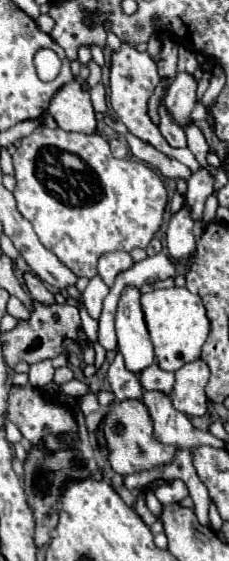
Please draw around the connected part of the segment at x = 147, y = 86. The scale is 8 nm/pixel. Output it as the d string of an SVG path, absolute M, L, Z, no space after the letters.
M122 41L120 49L112 51L112 65L110 65L110 103L112 103L112 109L114 109L116 117L128 127L128 131L132 135L136 135L138 139L150 143L152 147L156 147L166 157L182 161L192 171L196 171L200 167L200 163L190 153L190 149L170 147L168 141L162 137L158 125L148 115L148 99L152 97L156 87L158 87L158 67L156 67L156 61L148 55L148 51L138 51L134 45Z

